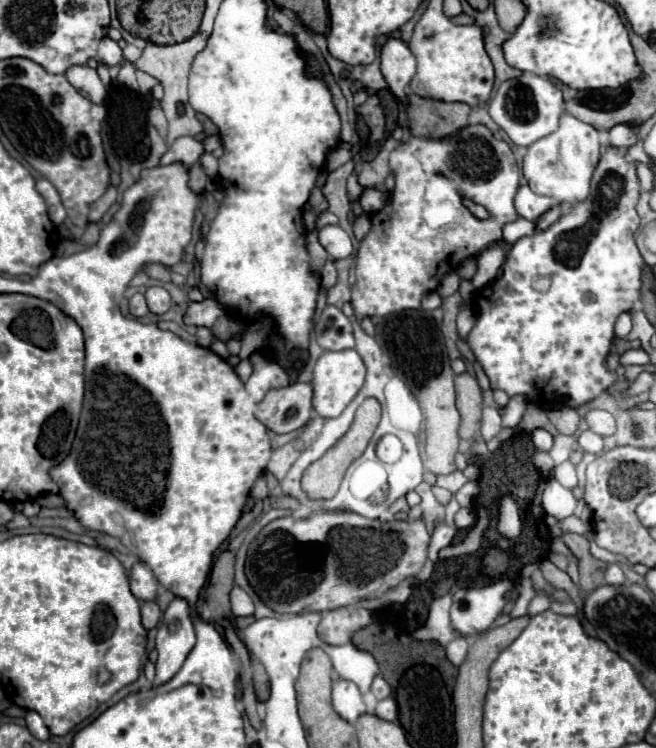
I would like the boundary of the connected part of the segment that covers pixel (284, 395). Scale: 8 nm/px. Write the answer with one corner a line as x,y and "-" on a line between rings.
292,383
292,385
284,387
284,389
268,391
268,395
256,405
254,415
266,429
270,429
270,431
274,431
278,435
292,433
292,431
304,427
312,417
312,385

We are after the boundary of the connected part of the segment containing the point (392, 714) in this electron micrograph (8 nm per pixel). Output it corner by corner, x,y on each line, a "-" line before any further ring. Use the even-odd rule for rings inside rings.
386,697
382,701
378,701
374,713
378,717
384,717
386,721
396,721
398,719
398,705
396,705
396,699
394,697

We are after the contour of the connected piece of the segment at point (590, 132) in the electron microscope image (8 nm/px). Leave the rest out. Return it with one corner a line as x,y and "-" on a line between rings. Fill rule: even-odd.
564,113
560,117
560,127
554,133
528,147
522,163
524,177
536,195
552,197
558,203
580,203
590,195
590,179
598,165
600,153
602,147
598,131
592,125

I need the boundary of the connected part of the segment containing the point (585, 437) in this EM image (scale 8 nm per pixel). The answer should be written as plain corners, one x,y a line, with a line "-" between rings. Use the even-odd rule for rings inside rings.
584,431
584,433
578,437
578,445
580,445
586,453
598,455
598,453
602,453
602,449
604,449
604,439
602,439
600,435
592,433
592,431

